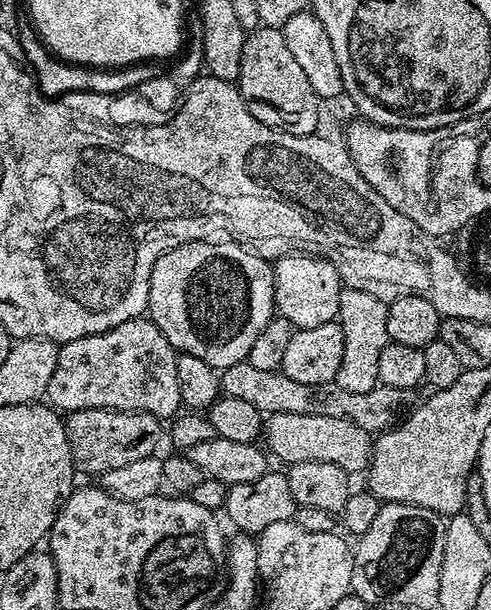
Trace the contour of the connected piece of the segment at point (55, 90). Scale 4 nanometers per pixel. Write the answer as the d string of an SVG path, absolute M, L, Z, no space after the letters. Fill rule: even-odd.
M31 24L22 26L19 27L18 37L20 46L24 50L24 58L35 77L40 93L53 100L59 99L61 97L59 94L79 94L79 96L85 96L88 93L123 94L125 91L135 91L144 82L150 81L152 78L158 78L162 74L162 69L160 69L162 62L159 58L148 58L144 62L119 68L97 68L65 62L57 58L44 45L40 35L36 33L35 26Z

